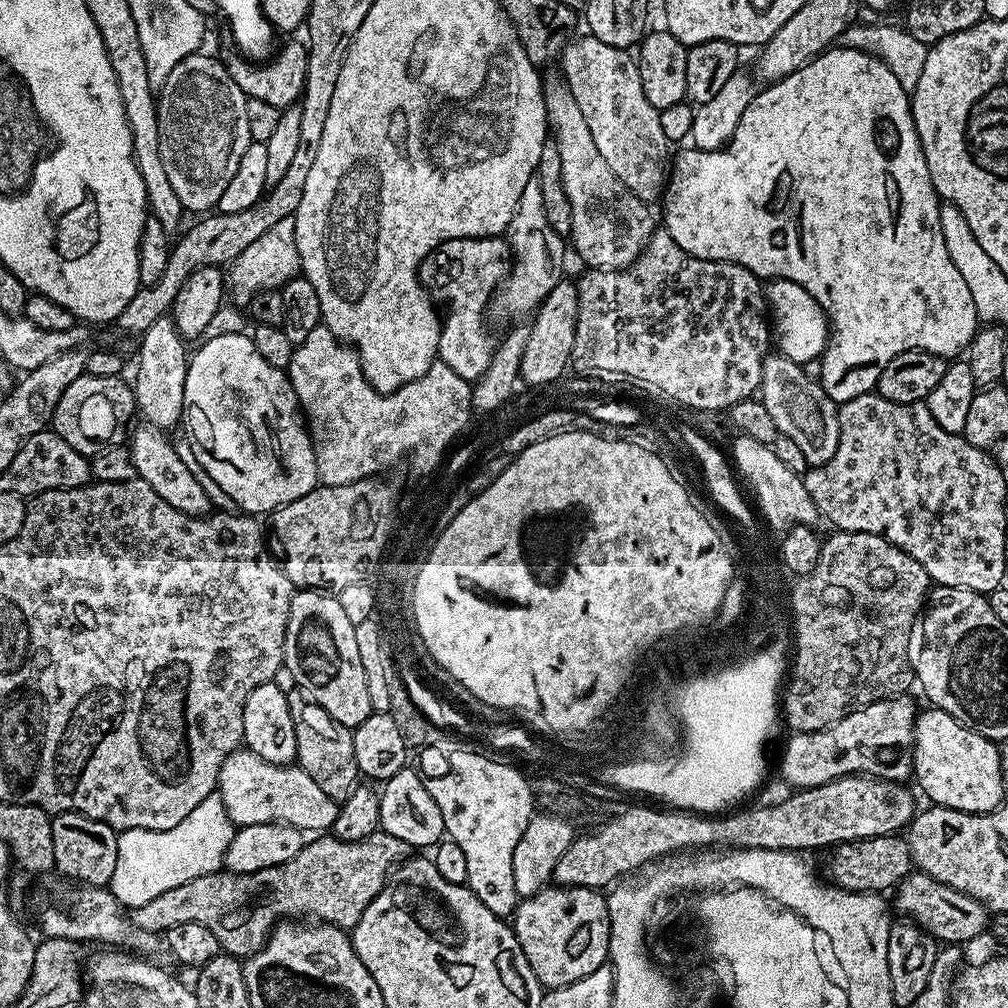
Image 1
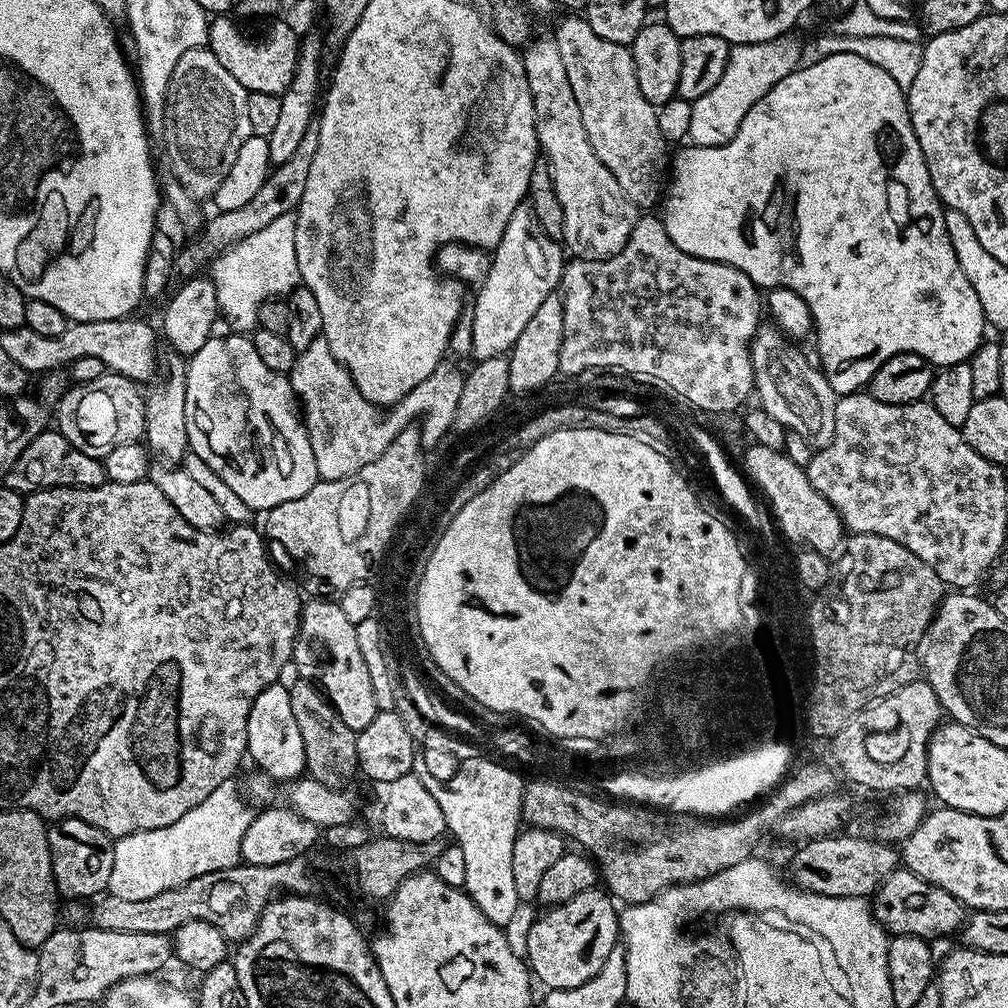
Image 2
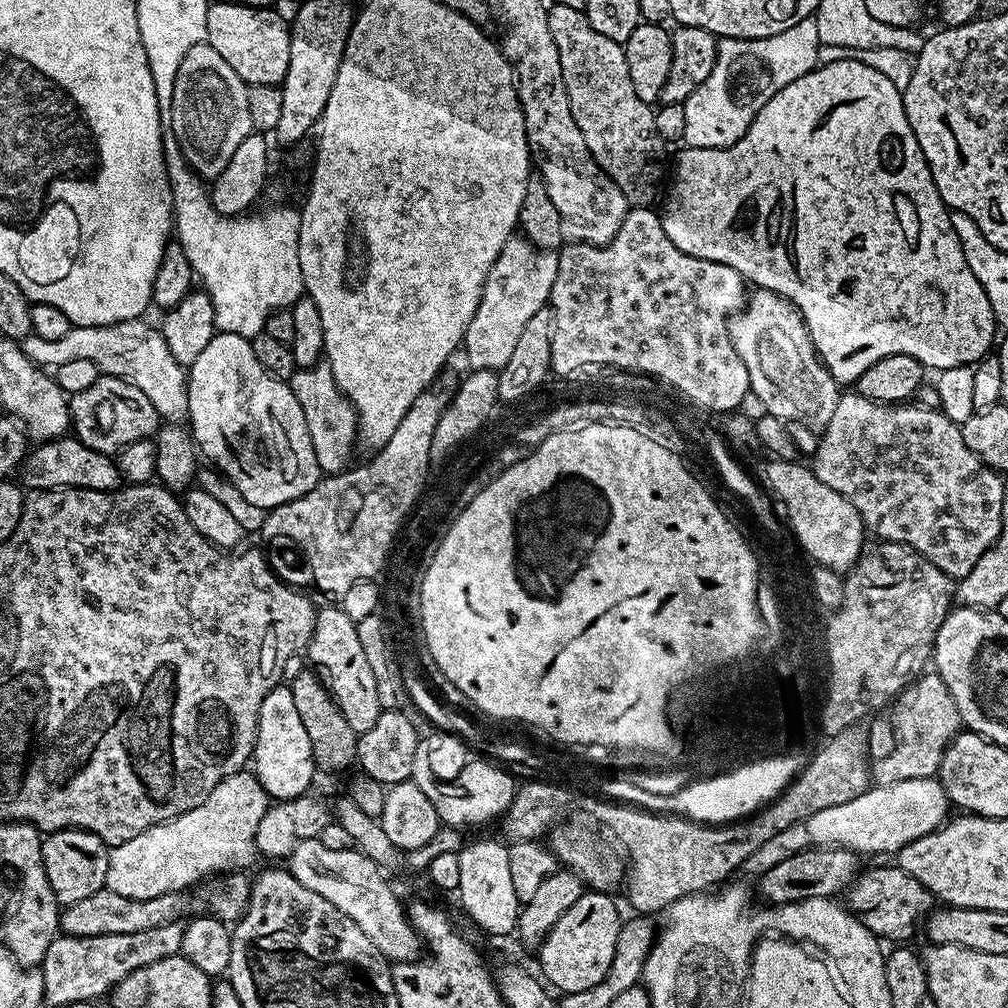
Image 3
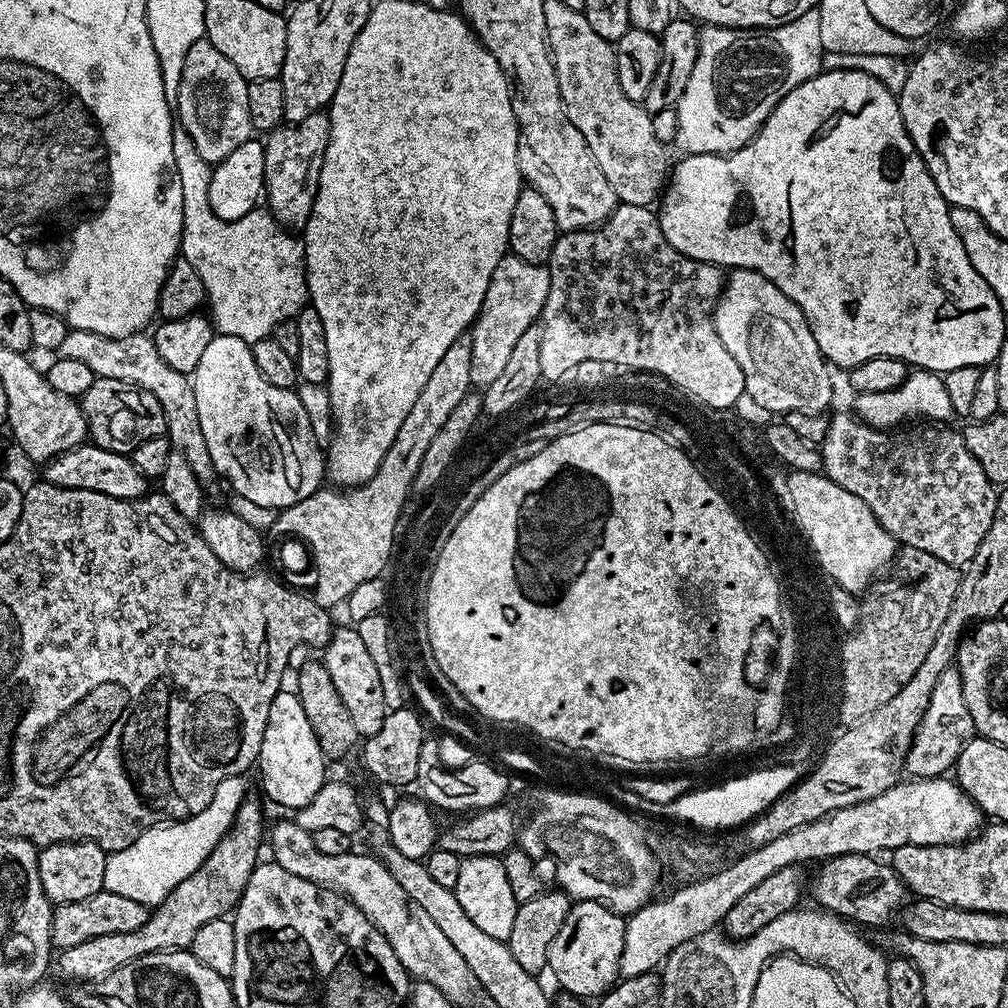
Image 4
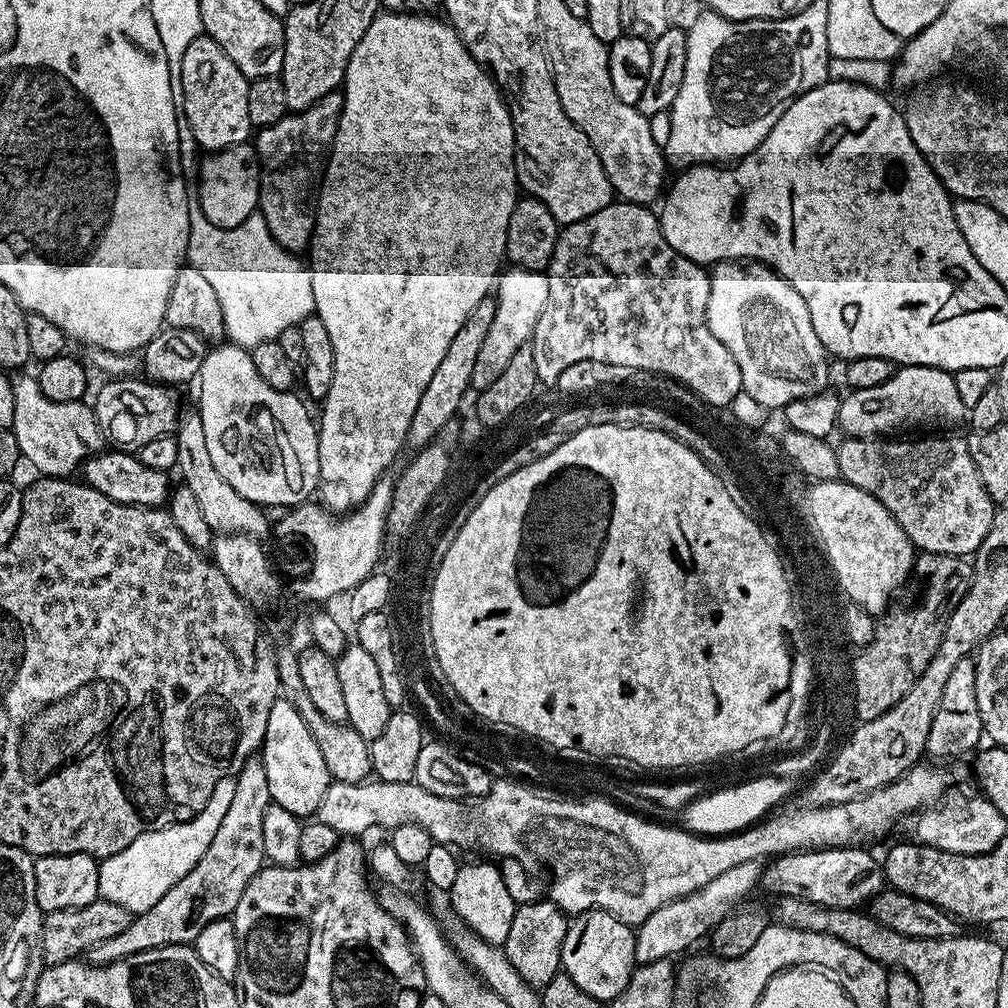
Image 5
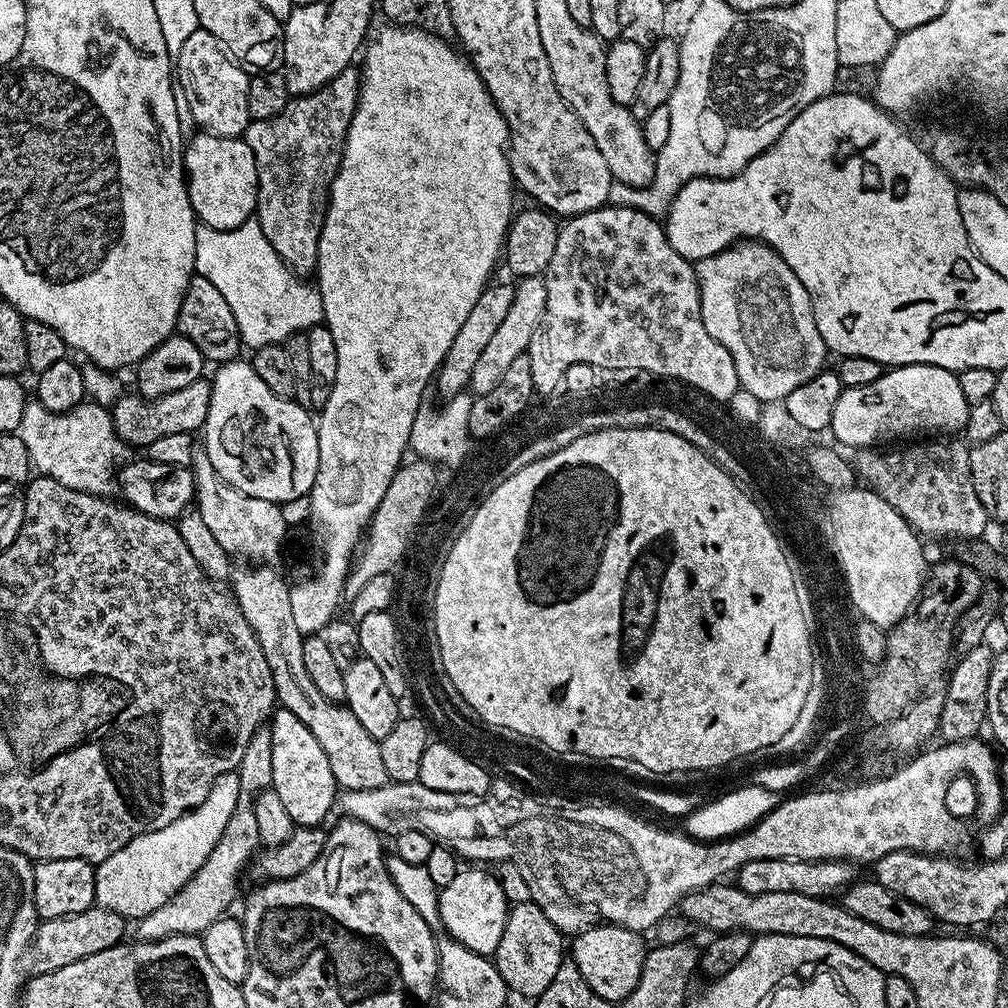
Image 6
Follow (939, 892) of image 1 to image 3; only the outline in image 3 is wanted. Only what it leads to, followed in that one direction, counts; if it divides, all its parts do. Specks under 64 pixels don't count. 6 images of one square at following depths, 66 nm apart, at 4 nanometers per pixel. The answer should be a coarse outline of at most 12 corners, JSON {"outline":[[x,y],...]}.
{"outline":[[899,866],[868,868],[846,907],[881,941],[908,942],[934,897]]}

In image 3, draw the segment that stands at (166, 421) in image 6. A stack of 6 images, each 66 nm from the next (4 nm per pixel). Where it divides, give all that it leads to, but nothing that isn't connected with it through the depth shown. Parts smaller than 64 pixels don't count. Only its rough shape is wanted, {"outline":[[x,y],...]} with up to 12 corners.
{"outline":[[101,375],[73,392],[71,431],[109,454],[155,437],[150,398]]}

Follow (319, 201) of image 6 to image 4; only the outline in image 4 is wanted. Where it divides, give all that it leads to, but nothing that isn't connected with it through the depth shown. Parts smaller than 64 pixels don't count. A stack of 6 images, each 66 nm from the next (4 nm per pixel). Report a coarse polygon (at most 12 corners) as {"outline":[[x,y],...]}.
{"outline":[[316,111],[267,133],[267,211],[303,229],[330,126]]}

